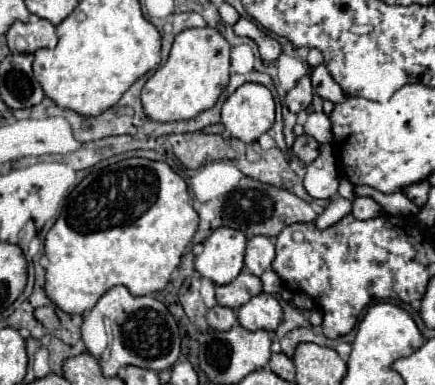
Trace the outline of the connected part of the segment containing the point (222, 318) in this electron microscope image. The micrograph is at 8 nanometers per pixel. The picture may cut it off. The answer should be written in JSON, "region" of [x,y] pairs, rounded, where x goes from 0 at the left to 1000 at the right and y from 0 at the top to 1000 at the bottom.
{"region":[[[497,792],[497,797],[478,803],[474,834],[478,834],[478,844],[483,844],[487,855],[497,855],[497,860],[524,860],[529,849],[543,844],[543,818],[538,818],[533,803]]]}

